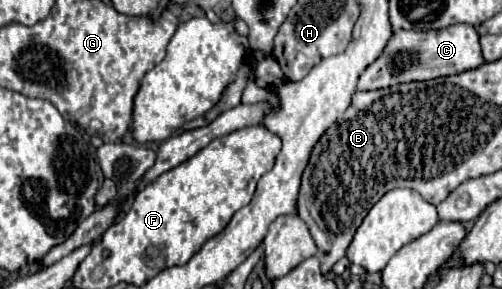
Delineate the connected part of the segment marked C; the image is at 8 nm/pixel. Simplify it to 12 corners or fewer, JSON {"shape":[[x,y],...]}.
{"shape":[[472,24],[396,30],[358,90],[484,64]]}

